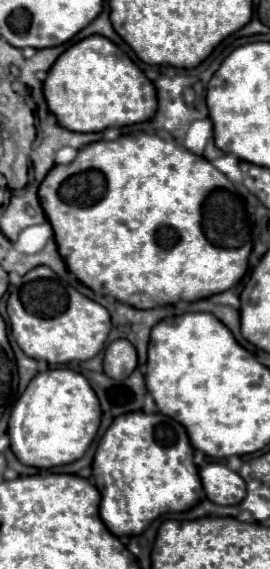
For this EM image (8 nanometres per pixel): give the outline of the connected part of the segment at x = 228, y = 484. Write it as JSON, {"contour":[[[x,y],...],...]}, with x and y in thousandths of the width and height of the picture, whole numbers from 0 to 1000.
{"contour":[[[822,814],[741,821],[741,842],[770,877],[807,888],[881,888],[911,870],[904,842]]]}

